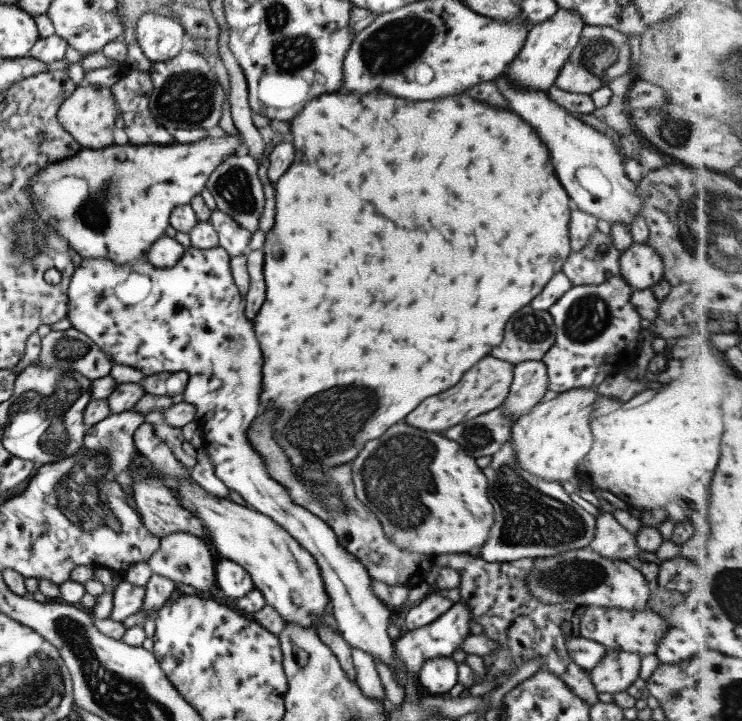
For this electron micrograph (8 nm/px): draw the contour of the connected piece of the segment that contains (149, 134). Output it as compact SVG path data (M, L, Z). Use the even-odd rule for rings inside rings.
M126 70L125 74L109 87L109 90L114 99L115 106L119 107L121 111L128 144L168 145L176 142L175 138L169 134L169 130L158 125L150 115L148 97L152 94L152 82L148 71Z

